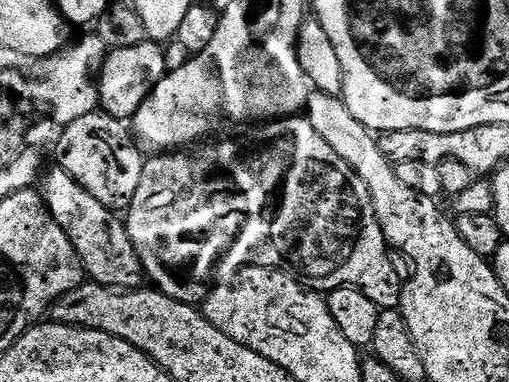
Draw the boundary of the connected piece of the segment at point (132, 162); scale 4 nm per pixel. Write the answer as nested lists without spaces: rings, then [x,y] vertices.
[[[97,111],[74,119],[74,123],[63,126],[59,132],[55,164],[74,175],[74,179],[78,179],[78,183],[82,183],[82,187],[107,209],[127,211],[132,205],[134,191],[138,191],[138,183],[142,183],[146,160],[145,154],[140,154],[142,149],[133,130],[109,113]]]

